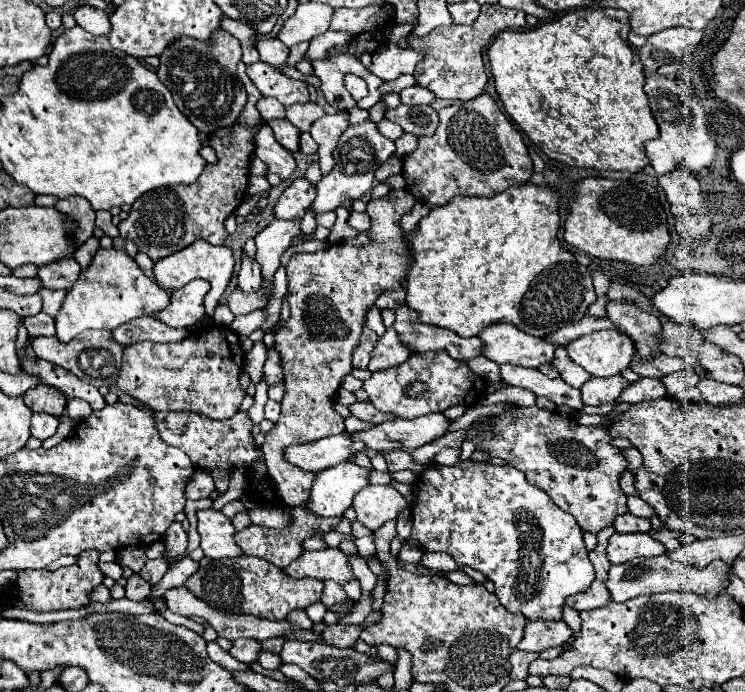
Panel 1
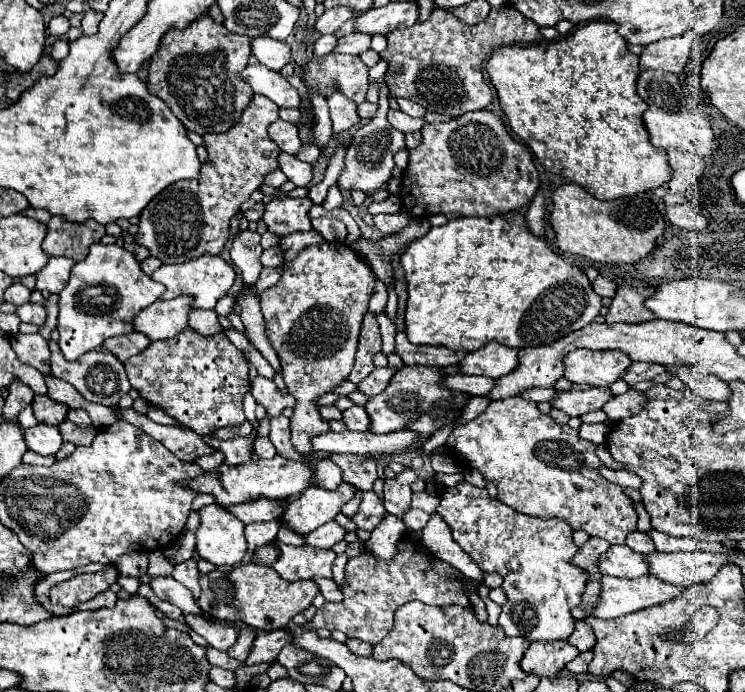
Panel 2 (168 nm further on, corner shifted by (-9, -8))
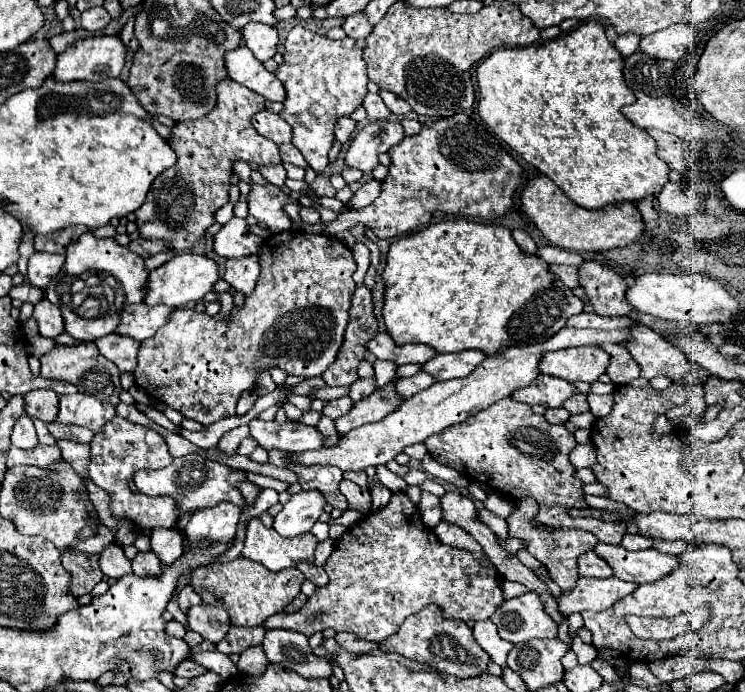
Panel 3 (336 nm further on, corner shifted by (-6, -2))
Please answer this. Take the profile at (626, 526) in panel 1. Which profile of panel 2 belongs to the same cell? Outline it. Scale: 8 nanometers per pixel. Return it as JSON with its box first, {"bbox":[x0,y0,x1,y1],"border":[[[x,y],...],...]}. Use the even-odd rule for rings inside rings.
{"bbox":[626,532,656,554],"border":[[[632,532],[632,534],[628,534],[628,538],[626,538],[626,546],[630,546],[634,552],[638,552],[638,554],[652,554],[656,548],[654,548],[654,542],[652,542],[652,538],[650,536],[646,536],[644,532]]]}

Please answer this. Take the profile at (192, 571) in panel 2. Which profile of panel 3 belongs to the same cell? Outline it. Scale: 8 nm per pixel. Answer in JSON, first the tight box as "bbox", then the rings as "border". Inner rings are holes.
{"bbox":[177,584,201,612],"border":[[[187,584],[187,586],[183,586],[183,590],[179,592],[177,602],[179,602],[179,608],[181,608],[183,612],[187,612],[189,606],[193,606],[193,604],[201,604],[201,598],[199,598],[199,594],[193,590],[193,586]]]}

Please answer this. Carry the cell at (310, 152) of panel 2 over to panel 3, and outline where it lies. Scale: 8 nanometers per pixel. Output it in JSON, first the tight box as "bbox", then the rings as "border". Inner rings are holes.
{"bbox":[279,142,309,168],"border":[[[289,142],[289,144],[281,144],[279,150],[281,150],[283,162],[291,162],[291,164],[297,164],[297,166],[301,166],[301,168],[309,168],[309,164],[307,164],[307,160],[303,158],[303,154],[301,154],[291,142]]]}

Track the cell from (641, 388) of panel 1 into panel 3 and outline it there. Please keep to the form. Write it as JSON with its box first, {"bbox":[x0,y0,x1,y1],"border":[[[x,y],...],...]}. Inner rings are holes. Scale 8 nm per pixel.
{"bbox":[587,392,613,418],"border":[[[591,392],[591,394],[587,396],[587,402],[589,402],[591,414],[593,414],[595,418],[601,418],[601,416],[609,414],[609,412],[611,412],[611,408],[613,408],[613,396],[611,396],[611,394],[597,396],[597,394],[593,394],[593,392]]]}

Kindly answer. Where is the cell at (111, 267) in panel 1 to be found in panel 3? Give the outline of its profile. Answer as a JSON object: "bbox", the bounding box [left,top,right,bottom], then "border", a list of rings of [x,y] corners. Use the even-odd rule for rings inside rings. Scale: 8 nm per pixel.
{"bbox":[45,232,149,342],"border":[[[85,232],[77,242],[69,244],[65,258],[67,262],[45,290],[45,298],[59,306],[65,332],[77,342],[93,342],[113,334],[121,322],[125,304],[139,304],[145,300],[149,274],[143,258],[117,244],[113,238],[95,238],[91,232]]]}

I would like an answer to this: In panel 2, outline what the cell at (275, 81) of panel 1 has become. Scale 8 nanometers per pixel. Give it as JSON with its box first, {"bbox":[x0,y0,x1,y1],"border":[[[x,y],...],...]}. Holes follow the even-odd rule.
{"bbox":[242,64,300,108],"border":[[[262,64],[246,66],[242,72],[242,80],[248,82],[248,86],[266,98],[270,98],[280,108],[298,108],[300,96],[298,90],[292,88],[284,76],[280,76],[274,70],[264,68]]]}

